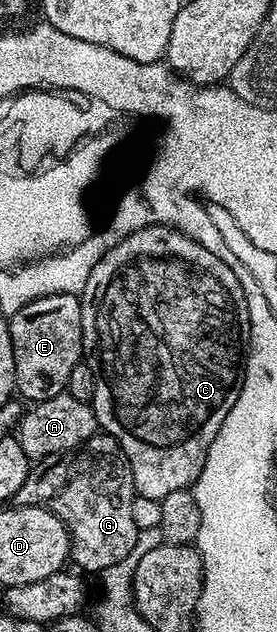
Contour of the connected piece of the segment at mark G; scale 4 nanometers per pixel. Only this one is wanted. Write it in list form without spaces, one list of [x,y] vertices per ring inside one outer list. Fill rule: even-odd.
[[[97,432],[84,442],[80,455],[80,466],[77,469],[75,466],[62,491],[50,502],[50,512],[63,523],[68,533],[70,557],[73,562],[76,560],[75,568],[85,574],[99,575],[114,567],[114,563],[122,563],[122,559],[134,551],[138,494],[132,478],[132,464],[109,433]]]

